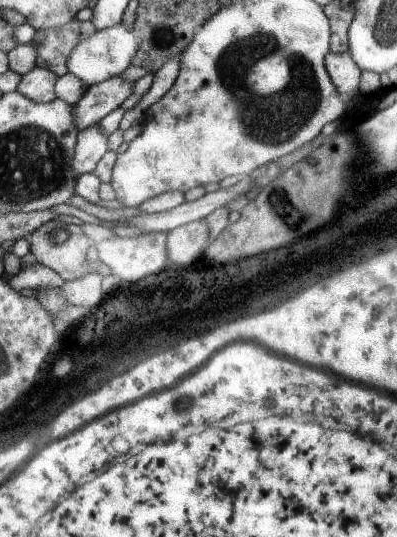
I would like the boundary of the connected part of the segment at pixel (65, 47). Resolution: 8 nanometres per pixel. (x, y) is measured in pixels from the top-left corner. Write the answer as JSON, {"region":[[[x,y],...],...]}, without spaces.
{"region":[[[76,18],[56,28],[36,30],[30,41],[36,50],[35,65],[52,70],[57,77],[64,75],[67,72],[67,56],[74,51],[76,44],[95,30],[90,20],[80,21]]]}

